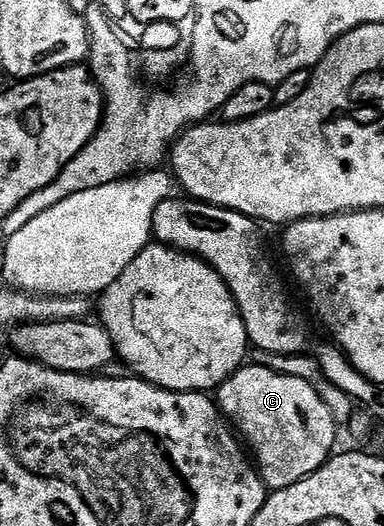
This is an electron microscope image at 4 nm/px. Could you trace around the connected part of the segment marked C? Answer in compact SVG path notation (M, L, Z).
M244 364L223 381L223 385L218 387L218 394L217 405L222 410L224 418L233 423L234 429L242 435L245 442L247 437L246 445L249 450L251 445L250 453L257 463L258 472L263 477L268 491L289 488L289 484L297 484L297 480L317 472L317 468L324 466L336 449L337 425L330 415L329 408L310 382L297 379L295 376L283 375L269 367Z

